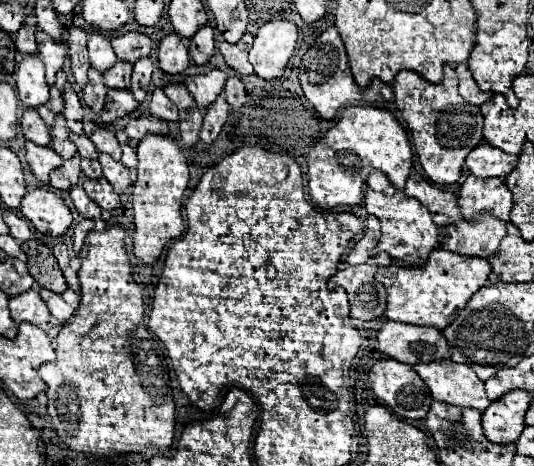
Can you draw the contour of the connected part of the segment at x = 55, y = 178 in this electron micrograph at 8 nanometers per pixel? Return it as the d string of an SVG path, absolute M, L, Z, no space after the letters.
M76 154L70 160L64 160L64 164L60 168L54 168L50 172L50 186L58 188L58 190L68 190L74 184L78 184L80 180L80 156Z

